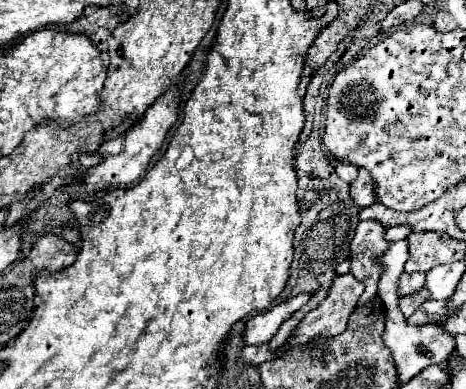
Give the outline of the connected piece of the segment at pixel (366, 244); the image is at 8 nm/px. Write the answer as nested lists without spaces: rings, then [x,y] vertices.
[[[359,222],[351,240],[351,274],[365,286],[357,306],[363,306],[363,302],[369,302],[369,298],[377,296],[377,280],[381,274],[377,258],[389,246],[383,238],[383,232],[385,228],[379,222]]]

